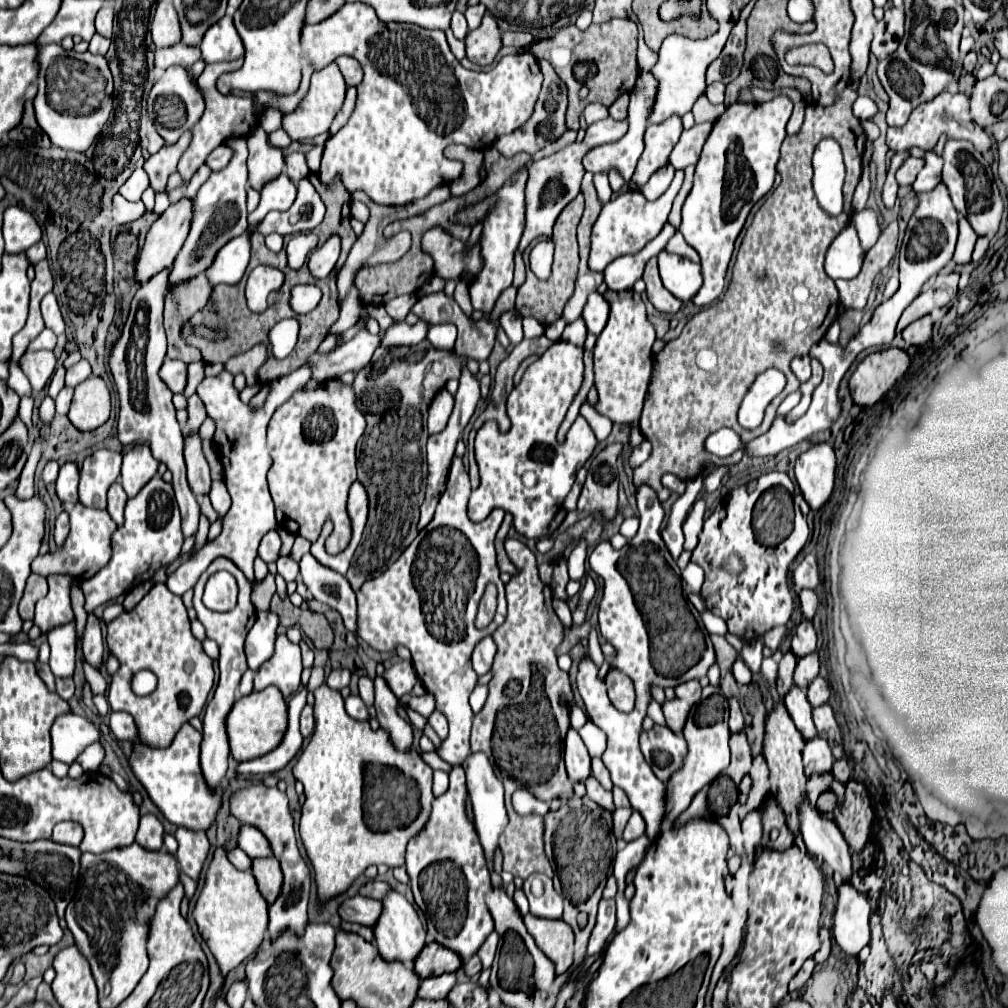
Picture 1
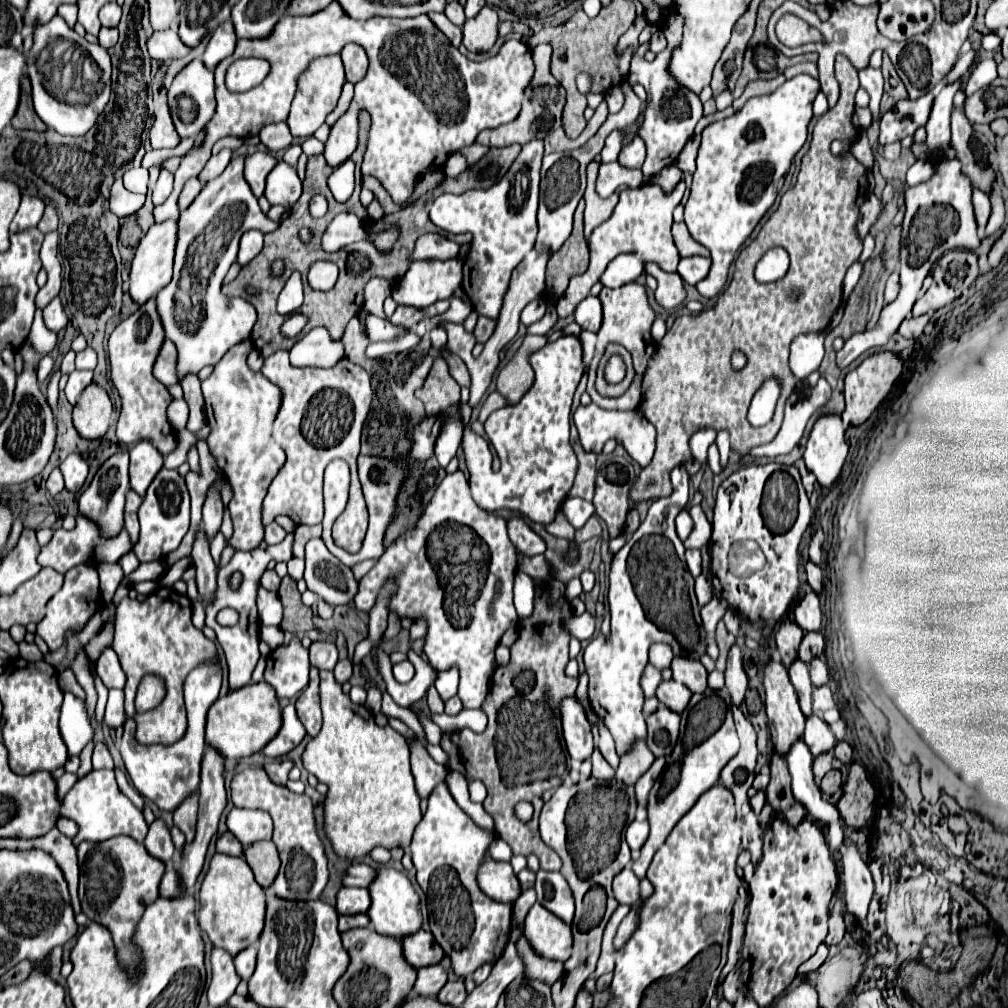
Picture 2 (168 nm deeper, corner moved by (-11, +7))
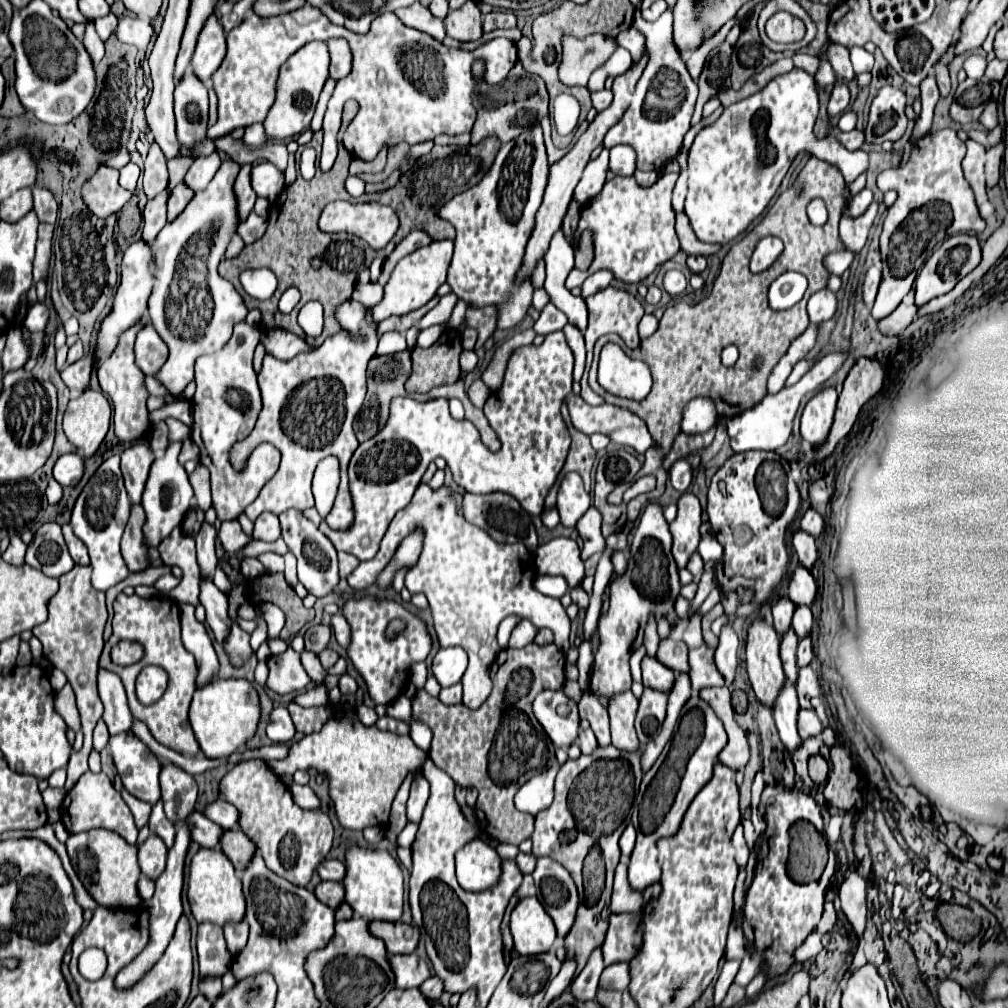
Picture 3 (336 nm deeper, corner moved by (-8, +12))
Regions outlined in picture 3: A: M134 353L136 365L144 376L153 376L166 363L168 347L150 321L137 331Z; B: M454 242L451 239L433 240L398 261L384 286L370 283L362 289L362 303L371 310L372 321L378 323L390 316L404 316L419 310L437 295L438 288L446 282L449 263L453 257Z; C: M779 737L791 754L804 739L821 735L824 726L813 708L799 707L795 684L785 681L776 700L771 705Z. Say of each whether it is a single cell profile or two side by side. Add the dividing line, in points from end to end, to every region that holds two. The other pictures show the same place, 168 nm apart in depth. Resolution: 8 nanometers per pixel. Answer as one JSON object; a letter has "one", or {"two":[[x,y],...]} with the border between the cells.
{"A":"one","B":{"two":[[383,286],[381,298],[370,309]]},"C":{"two":[[801,708],[796,714],[796,729],[802,740]]}}

